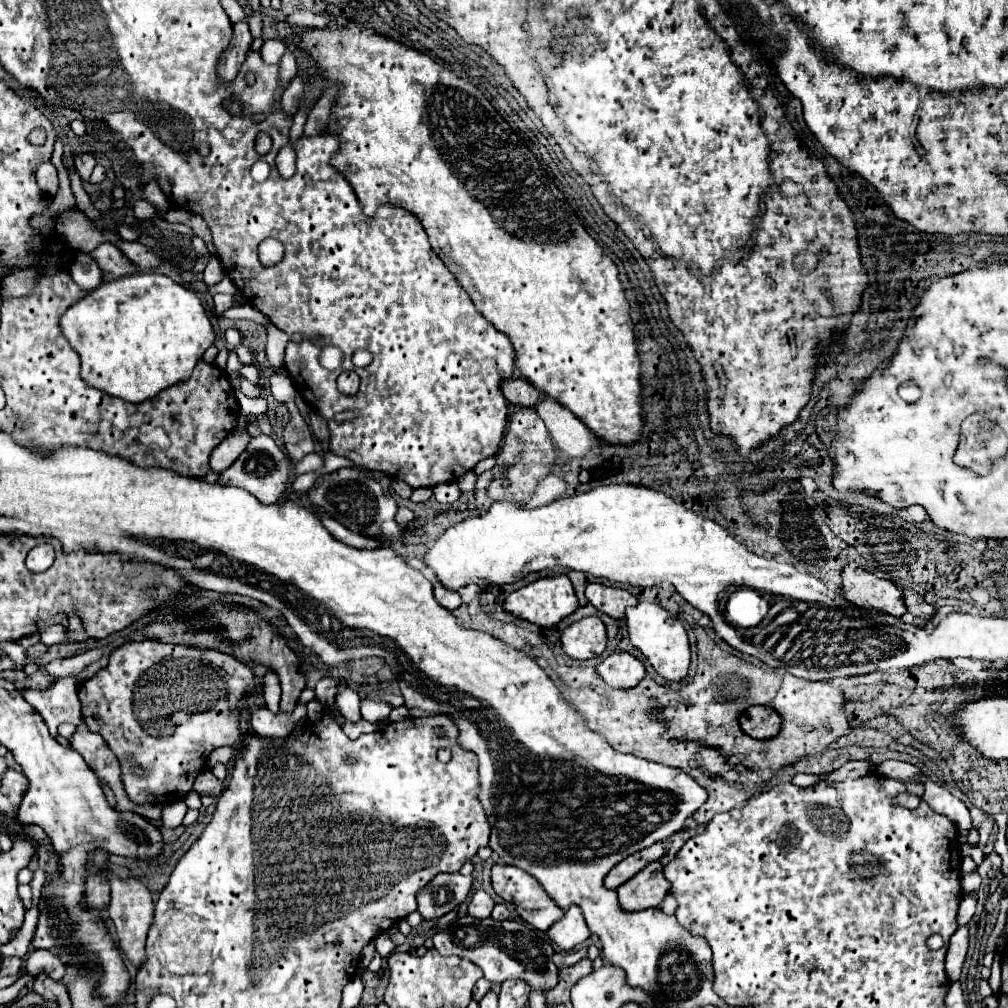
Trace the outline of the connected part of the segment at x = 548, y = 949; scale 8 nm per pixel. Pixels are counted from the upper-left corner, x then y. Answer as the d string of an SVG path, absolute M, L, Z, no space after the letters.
M463 916L453 920L451 926L439 930L433 936L435 950L441 956L461 956L477 964L489 982L501 984L507 978L521 978L533 990L549 990L557 984L557 966L553 964L553 946L549 944L549 936L541 930L535 930L527 922L505 920L497 922L491 918L473 920L473 916Z

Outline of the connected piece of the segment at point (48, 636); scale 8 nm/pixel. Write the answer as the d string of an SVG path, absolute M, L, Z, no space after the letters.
M55 624L55 626L47 626L45 630L41 630L39 636L41 636L41 642L43 642L45 646L53 646L53 644L61 644L67 634L65 634L63 626Z

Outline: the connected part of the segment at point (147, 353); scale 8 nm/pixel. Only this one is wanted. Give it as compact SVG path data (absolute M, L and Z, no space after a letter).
M159 272L125 276L101 284L101 288L93 290L63 314L61 330L81 356L81 378L93 388L125 402L145 402L161 390L179 384L181 380L189 380L197 360L201 360L205 350L215 342L215 332L197 294Z

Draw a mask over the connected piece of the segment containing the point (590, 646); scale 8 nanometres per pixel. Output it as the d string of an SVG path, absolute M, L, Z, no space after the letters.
M595 616L579 620L563 632L561 646L569 658L575 658L575 660L595 658L603 654L607 646L605 624Z

